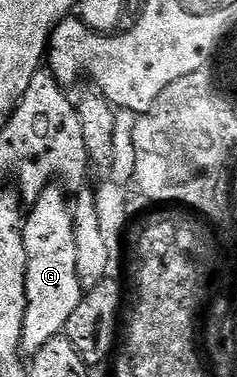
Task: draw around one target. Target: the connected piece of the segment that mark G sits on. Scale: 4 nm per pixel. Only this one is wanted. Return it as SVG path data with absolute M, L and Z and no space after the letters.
M58 185L46 187L24 215L22 232L28 253L28 273L21 348L26 353L38 351L40 345L48 345L48 341L65 332L68 317L76 313L76 305L80 305L84 294L80 277L76 277L74 213L65 193Z

